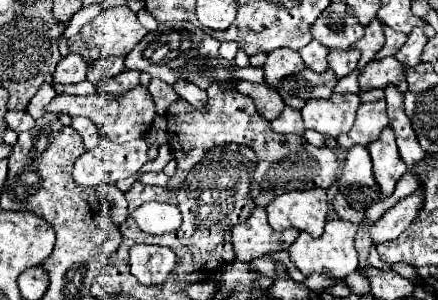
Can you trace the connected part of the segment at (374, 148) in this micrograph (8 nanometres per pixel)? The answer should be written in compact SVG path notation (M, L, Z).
M383 128L379 138L367 144L367 150L373 160L373 174L381 186L381 194L389 196L395 190L397 180L407 172L407 164L401 160L393 128Z

